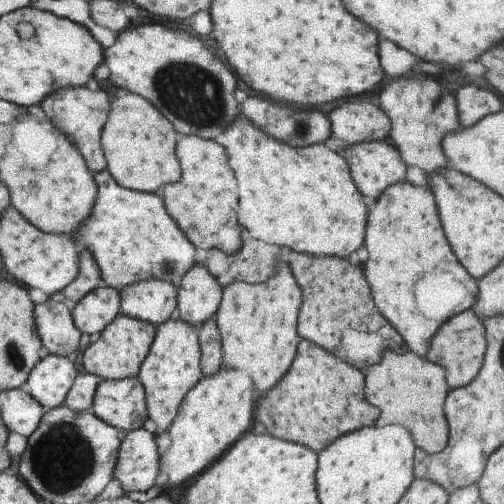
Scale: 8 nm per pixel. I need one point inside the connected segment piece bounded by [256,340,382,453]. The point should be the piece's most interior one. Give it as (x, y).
(322, 398)

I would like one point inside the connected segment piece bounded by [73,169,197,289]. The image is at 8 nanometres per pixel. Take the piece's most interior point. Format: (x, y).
(132, 238)

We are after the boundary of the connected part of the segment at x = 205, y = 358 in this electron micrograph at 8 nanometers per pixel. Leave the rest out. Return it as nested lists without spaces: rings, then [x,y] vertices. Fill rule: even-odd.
[[[210,316],[197,329],[201,350],[201,370],[203,376],[212,376],[224,367],[222,360],[221,334],[217,328],[215,316]]]

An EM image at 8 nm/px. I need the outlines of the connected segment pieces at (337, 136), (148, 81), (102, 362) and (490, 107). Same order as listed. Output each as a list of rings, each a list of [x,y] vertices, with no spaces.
[[[368,100],[346,102],[327,114],[331,138],[341,149],[368,141],[384,141],[391,133],[390,118]]]
[[[142,24],[132,26],[124,32],[118,33],[116,42],[105,48],[104,63],[110,70],[108,80],[121,91],[142,95],[149,100],[160,114],[167,118],[179,136],[198,136],[206,140],[214,140],[224,134],[224,130],[234,122],[238,116],[238,104],[234,98],[234,91],[238,82],[234,74],[226,68],[222,60],[218,60],[200,38],[184,32],[164,30],[160,24]]]
[[[118,314],[113,322],[110,322],[96,342],[90,343],[82,357],[78,360],[81,371],[102,376],[106,380],[122,380],[139,376],[142,362],[146,358],[152,342],[156,336],[156,327],[148,322],[130,318],[126,314]]]
[[[472,84],[462,86],[456,94],[458,118],[462,127],[470,128],[488,114],[503,109],[502,98],[494,92]]]

